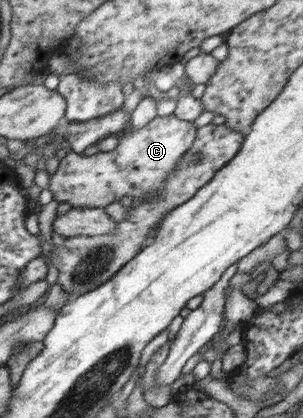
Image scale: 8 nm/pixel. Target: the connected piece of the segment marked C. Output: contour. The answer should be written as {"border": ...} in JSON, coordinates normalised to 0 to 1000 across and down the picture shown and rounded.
{"border":[[[571,273],[512,278],[479,304],[399,323],[386,347],[360,364],[271,373],[234,364],[195,385],[188,409],[162,423],[158,452],[188,483],[221,483],[238,498],[343,498],[406,467],[436,471],[439,486],[498,476],[541,450],[584,390],[644,337],[653,309],[624,289]]]}

